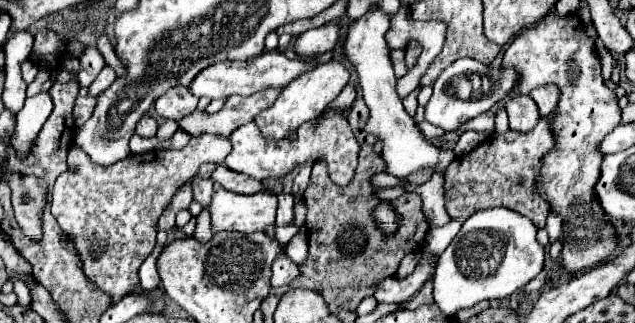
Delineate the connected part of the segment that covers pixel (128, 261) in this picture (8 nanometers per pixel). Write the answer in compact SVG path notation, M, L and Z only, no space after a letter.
M200 135L192 137L190 143L180 151L148 151L142 155L128 155L126 159L102 167L90 161L90 157L76 145L68 153L68 171L64 171L52 189L52 215L58 219L60 229L72 239L76 255L82 261L82 271L102 291L110 293L112 303L126 297L134 285L140 283L138 267L152 253L156 241L156 221L162 211L170 205L174 191L182 187L190 177L198 173L202 163L222 163L230 153L228 137Z

